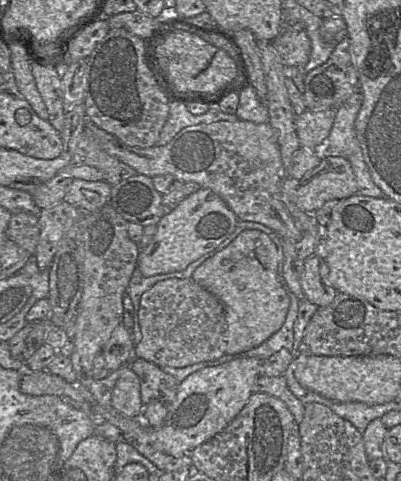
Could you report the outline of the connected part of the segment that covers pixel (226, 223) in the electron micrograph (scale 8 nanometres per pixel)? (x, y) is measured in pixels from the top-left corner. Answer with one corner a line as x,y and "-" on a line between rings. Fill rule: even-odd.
201,187
157,223
151,242
140,249
138,269
143,277
185,270
192,262
210,252
229,237
238,220
225,201
211,189

